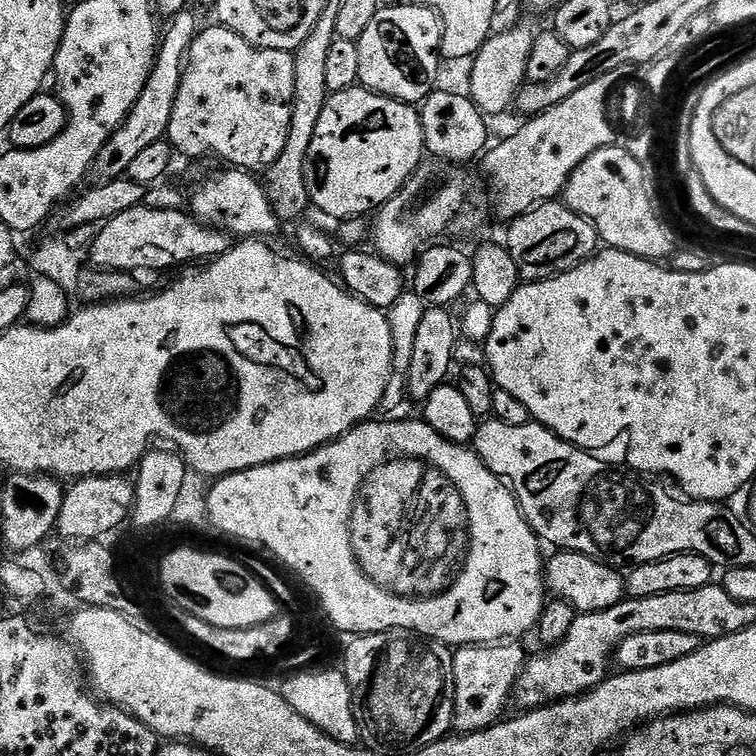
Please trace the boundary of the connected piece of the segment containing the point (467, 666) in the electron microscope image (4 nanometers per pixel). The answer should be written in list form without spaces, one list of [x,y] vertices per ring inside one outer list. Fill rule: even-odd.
[[[497,642],[487,646],[470,644],[455,649],[452,665],[456,705],[452,726],[457,733],[467,734],[491,728],[505,715],[504,707],[513,699],[516,683],[526,663],[526,655],[518,645],[516,642]]]

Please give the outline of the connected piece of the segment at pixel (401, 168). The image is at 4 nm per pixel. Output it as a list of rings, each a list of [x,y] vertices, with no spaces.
[[[363,86],[331,93],[322,110],[322,118],[318,118],[318,126],[314,126],[314,138],[304,159],[311,207],[333,216],[336,222],[367,217],[367,212],[375,213],[387,200],[394,198],[394,194],[404,189],[404,183],[415,174],[425,156],[420,113],[413,105],[379,96]]]

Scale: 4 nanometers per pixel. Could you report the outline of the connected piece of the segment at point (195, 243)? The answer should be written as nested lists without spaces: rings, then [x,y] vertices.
[[[139,206],[118,214],[104,225],[90,247],[91,263],[112,272],[139,273],[139,268],[176,268],[191,260],[211,261],[230,247],[228,233],[208,228],[195,216],[181,210],[154,210]]]

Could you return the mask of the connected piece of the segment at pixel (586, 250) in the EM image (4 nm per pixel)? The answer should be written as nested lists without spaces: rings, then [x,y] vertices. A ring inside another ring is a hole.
[[[563,202],[540,204],[511,221],[507,227],[506,247],[518,266],[521,281],[524,282],[549,280],[559,272],[578,267],[583,260],[589,260],[598,251],[598,237],[594,226]]]

